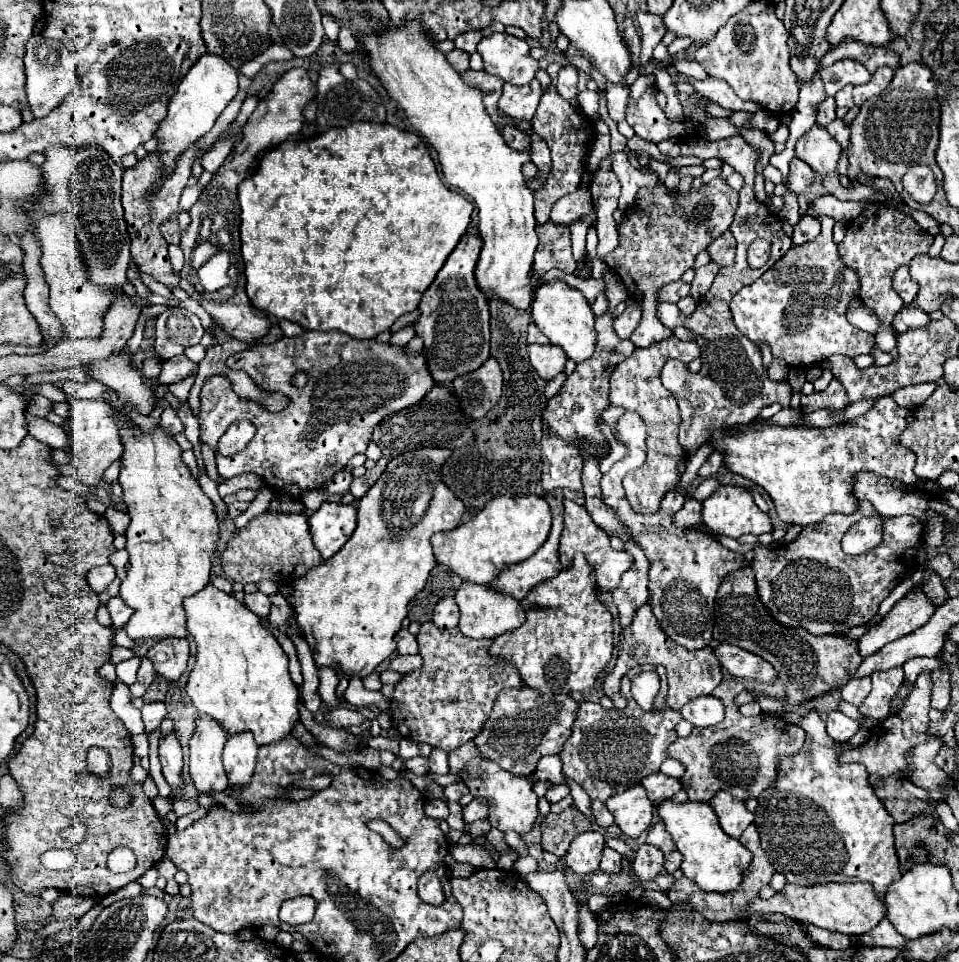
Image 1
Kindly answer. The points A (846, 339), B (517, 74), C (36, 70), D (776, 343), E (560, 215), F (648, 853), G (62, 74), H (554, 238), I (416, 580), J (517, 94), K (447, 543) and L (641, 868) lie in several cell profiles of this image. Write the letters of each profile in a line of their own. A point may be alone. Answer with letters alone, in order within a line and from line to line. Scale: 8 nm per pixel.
A D
B
C G
E
F L
H
I
J
K

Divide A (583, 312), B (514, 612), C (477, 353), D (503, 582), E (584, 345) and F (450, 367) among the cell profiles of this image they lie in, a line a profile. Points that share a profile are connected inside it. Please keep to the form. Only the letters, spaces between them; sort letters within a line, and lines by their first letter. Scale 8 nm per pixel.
A E
B
C F
D

